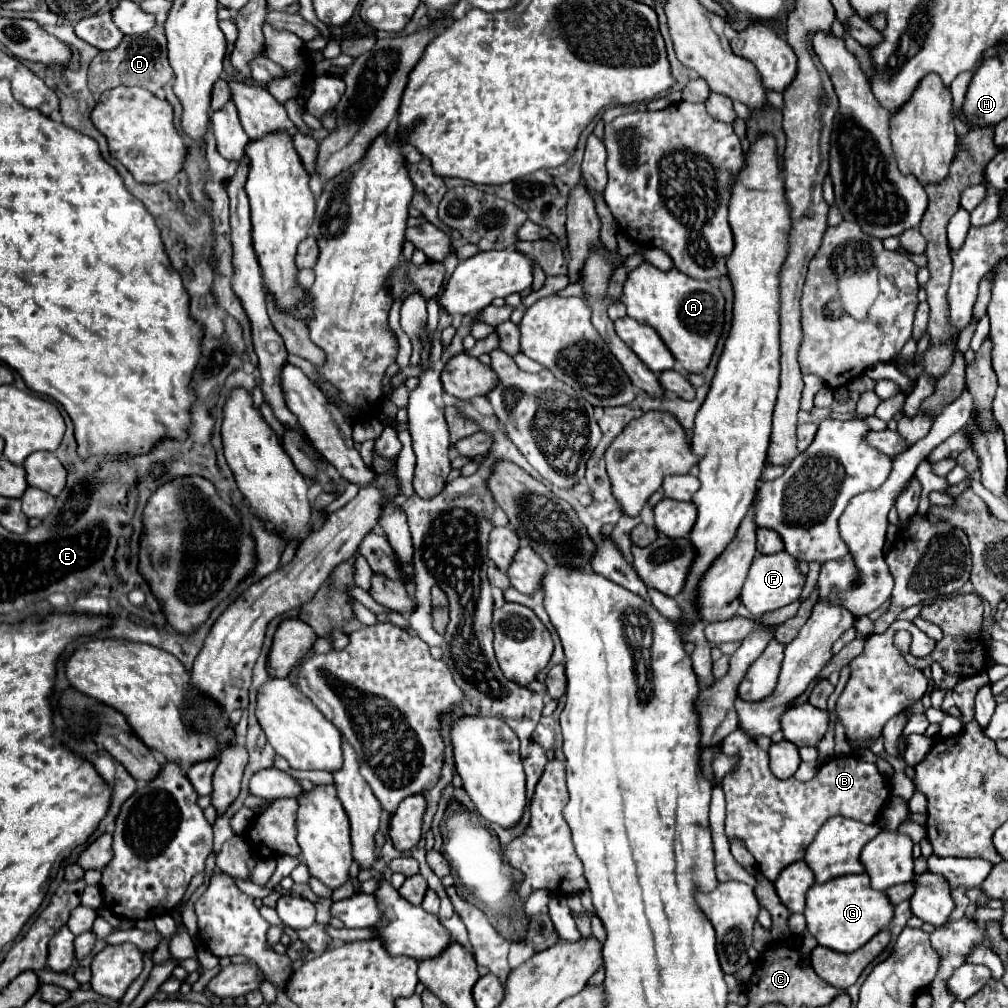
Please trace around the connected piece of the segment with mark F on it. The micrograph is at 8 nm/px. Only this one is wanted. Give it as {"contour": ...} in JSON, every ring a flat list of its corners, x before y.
{"contour":[[784,551,772,555,756,555,750,565,748,577,744,581,740,601,754,617,762,617,764,613,770,613,778,607,796,601,800,597,802,587,804,587,804,575,800,575,800,571,796,569,796,561,792,555]]}

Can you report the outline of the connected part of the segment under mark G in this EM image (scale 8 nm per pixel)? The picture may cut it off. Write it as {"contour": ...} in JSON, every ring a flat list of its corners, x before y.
{"contour":[[868,873,842,875,828,883,814,883,806,897,806,927,822,947,852,953,868,943,878,931,888,927,894,917,894,905,884,891,870,887]]}

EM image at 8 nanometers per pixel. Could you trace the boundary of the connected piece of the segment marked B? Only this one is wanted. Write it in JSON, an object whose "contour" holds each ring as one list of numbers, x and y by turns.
{"contour":[[740,729,722,741,722,751,740,755,736,771,722,783,726,795,726,837,730,843,740,839,768,881,774,881,790,863,804,859,806,847,814,841,826,819,842,815,862,823,874,823,888,801,884,775,874,763,864,763,854,755,832,757,822,763,814,779,796,783,796,777,784,781,774,777,768,767,768,753,754,741,748,741]]}

